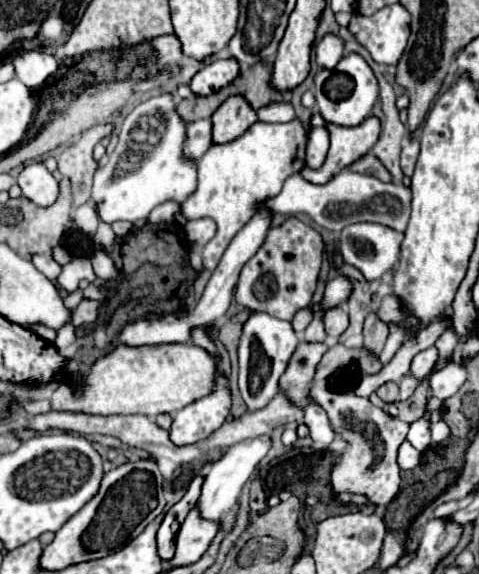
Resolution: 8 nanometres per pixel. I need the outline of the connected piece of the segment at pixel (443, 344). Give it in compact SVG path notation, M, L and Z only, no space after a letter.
M449 325L445 331L443 331L443 335L437 339L437 343L435 343L435 347L439 349L439 363L437 363L437 367L435 367L435 371L437 369L441 369L441 367L445 367L447 363L449 363L449 357L451 357L451 353L453 353L453 349L457 347L457 343L461 341L461 337L457 335L457 331L455 331L455 327L453 325Z

